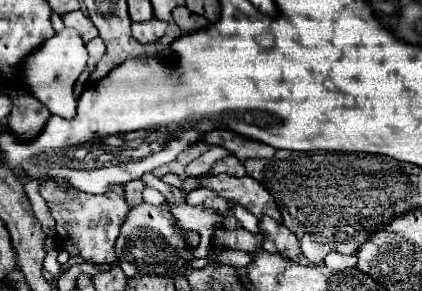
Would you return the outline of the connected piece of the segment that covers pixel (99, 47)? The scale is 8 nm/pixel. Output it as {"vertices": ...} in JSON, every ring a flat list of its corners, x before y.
{"vertices":[[94,38,94,40,90,40,90,42,86,44,86,48,88,48,88,54,90,54,90,60,88,60,88,68,82,72,82,76,80,76,78,82,86,82,86,80,88,80,90,72,94,70,94,66,98,64,98,60,100,60,100,58,104,56,104,52,106,52,106,46,104,46,102,38]]}

